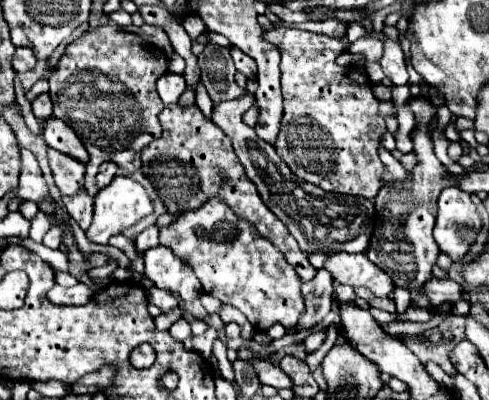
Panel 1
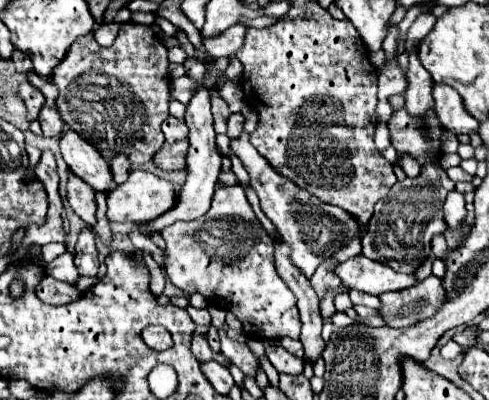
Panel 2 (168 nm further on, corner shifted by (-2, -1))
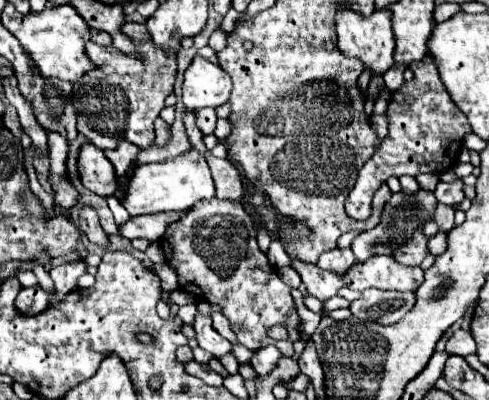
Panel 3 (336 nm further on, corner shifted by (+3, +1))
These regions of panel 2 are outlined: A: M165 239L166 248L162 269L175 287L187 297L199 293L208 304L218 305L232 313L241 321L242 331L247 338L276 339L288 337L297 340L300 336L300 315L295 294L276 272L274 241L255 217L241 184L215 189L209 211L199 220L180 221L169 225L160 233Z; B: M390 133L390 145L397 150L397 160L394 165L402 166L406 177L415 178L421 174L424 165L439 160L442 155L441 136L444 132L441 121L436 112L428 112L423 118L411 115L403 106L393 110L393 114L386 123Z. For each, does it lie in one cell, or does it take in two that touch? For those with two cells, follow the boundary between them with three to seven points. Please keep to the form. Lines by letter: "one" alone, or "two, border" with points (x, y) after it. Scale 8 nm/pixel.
A: one
B: two, border (402, 165), (401, 160), (407, 155), (421, 168)

